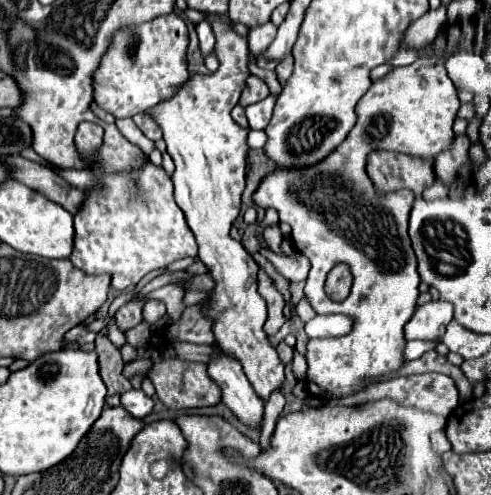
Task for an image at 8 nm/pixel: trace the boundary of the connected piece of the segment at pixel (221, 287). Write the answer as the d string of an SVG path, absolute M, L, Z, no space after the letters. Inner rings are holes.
M240 37L240 49L234 47L234 73L216 71L212 75L194 75L170 101L152 107L150 115L162 127L168 155L176 165L172 177L176 203L196 235L200 261L206 263L216 281L210 309L206 311L214 321L216 343L226 355L240 361L258 397L268 401L272 391L284 385L284 363L262 329L266 323L266 301L256 291L260 267L244 245L230 237L230 227L240 213L248 157L248 129L236 125L230 111L238 103L248 75L248 43Z

